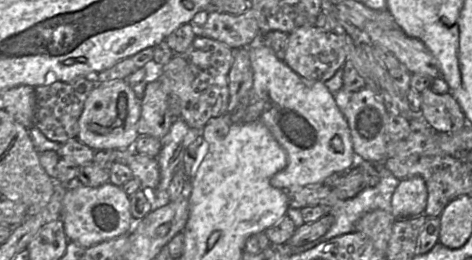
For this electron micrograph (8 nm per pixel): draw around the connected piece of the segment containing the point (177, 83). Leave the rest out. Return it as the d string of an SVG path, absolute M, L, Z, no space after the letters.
M198 35L182 53L174 53L168 63L156 67L163 90L180 100L181 117L189 127L203 130L214 117L227 114L228 74L234 62L234 50L217 40Z

